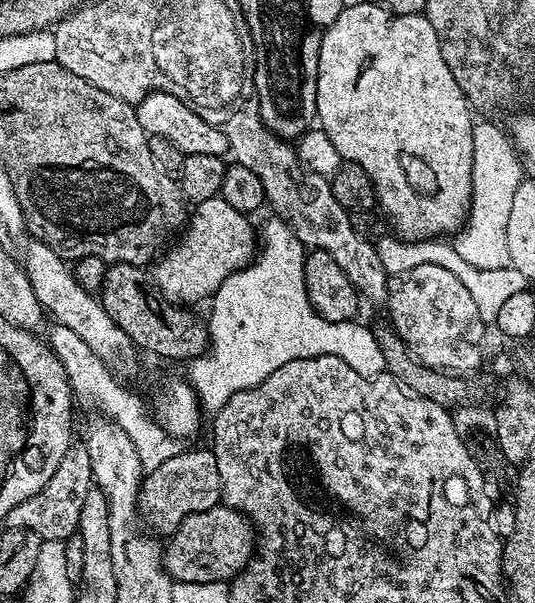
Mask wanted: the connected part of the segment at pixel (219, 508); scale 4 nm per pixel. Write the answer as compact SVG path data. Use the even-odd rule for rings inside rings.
M225 504L209 507L209 511L197 511L197 515L189 515L177 527L177 531L166 538L163 545L163 570L175 583L213 583L230 582L248 563L257 544L257 534L250 521L243 514Z

